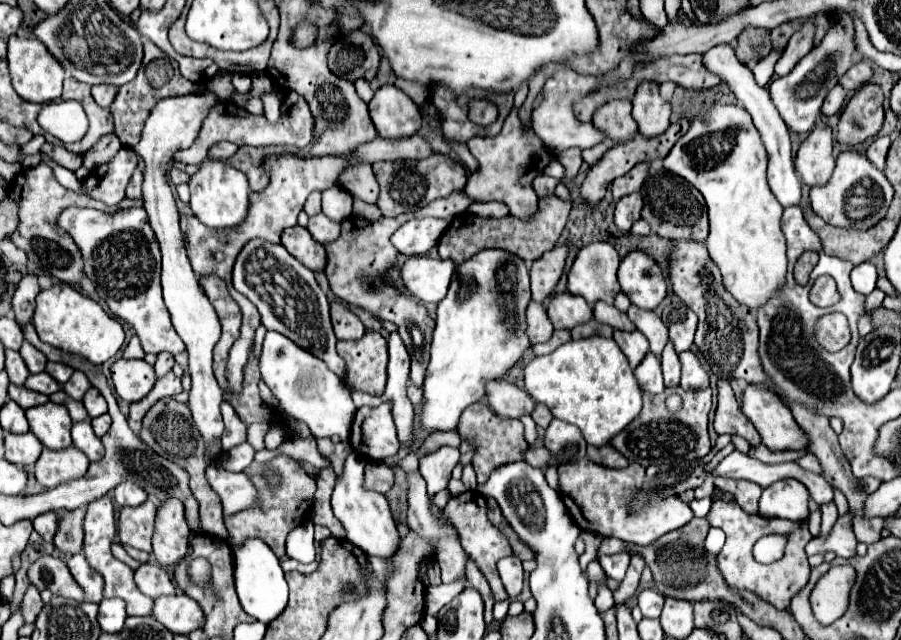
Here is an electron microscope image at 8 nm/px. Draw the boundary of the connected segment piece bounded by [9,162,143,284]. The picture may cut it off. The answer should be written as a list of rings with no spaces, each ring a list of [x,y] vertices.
[[[41,162],[39,166],[35,168],[27,168],[23,170],[13,182],[11,182],[11,192],[13,192],[13,198],[19,202],[19,230],[9,238],[13,240],[13,244],[21,250],[27,252],[27,258],[41,270],[49,272],[51,276],[55,276],[57,280],[61,282],[67,282],[67,284],[77,284],[85,278],[85,272],[83,272],[83,256],[81,256],[81,250],[77,248],[77,244],[73,242],[73,238],[57,224],[57,218],[59,214],[69,208],[69,206],[79,206],[79,208],[97,208],[97,210],[109,210],[109,208],[115,208],[115,210],[121,210],[126,208],[133,208],[133,206],[143,206],[143,200],[131,200],[131,198],[125,198],[119,206],[107,206],[103,202],[97,202],[89,196],[81,196],[81,194],[75,194],[67,188],[63,188],[51,166],[47,166],[45,162]]]

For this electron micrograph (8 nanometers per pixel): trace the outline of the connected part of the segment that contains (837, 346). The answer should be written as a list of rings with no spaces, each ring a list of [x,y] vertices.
[[[827,314],[815,322],[815,340],[829,352],[839,352],[849,344],[849,324],[843,314]]]

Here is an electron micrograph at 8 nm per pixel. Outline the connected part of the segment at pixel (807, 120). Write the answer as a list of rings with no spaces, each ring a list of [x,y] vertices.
[[[837,14],[835,16],[835,26],[831,28],[831,32],[825,34],[823,42],[813,48],[787,76],[783,78],[775,78],[769,84],[769,94],[771,100],[777,108],[777,112],[781,114],[783,122],[787,124],[787,128],[795,134],[807,134],[813,124],[815,118],[819,114],[819,108],[823,104],[823,98],[827,96],[827,92],[831,90],[831,86],[837,84],[837,74],[843,74],[847,68],[851,68],[853,64],[853,52],[855,52],[855,44],[853,44],[853,20],[849,14]]]

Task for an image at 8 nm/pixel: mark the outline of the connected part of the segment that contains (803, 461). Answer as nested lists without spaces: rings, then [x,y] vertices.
[[[807,454],[807,456],[799,458],[799,460],[797,460],[797,464],[799,464],[799,466],[803,466],[805,470],[811,470],[811,472],[819,472],[819,474],[823,474],[821,464],[819,464],[819,460],[817,460],[813,454]]]

